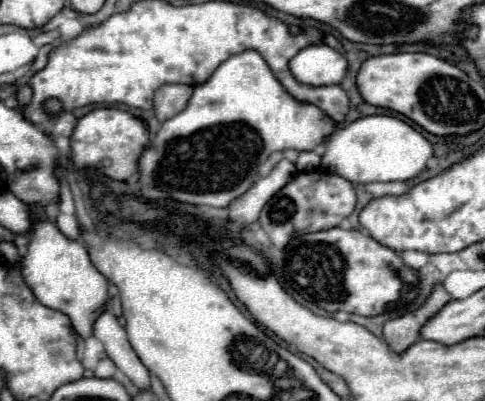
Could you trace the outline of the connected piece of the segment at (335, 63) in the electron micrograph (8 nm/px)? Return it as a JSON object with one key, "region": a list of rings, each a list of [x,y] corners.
{"region":[[[310,45],[290,61],[292,75],[306,85],[342,83],[348,59],[328,45]]]}

